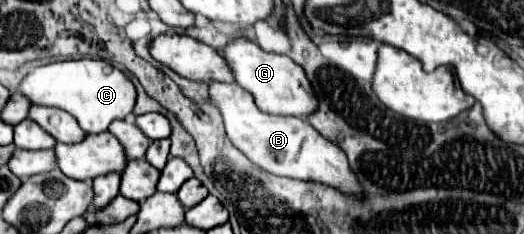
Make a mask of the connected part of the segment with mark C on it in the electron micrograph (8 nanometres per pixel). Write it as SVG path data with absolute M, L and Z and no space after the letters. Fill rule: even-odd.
M67 60L33 68L17 92L25 94L31 104L61 108L69 112L87 134L99 134L109 128L113 120L123 120L135 106L133 82L105 60Z

